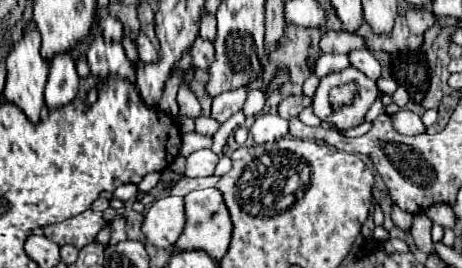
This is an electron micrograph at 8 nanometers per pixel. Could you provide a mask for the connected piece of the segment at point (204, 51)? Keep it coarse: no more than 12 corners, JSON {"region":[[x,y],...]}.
{"region":[[198,37],[192,45],[192,65],[208,69],[214,45]]}

